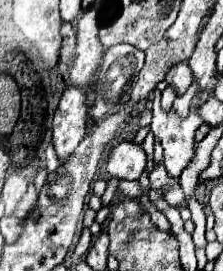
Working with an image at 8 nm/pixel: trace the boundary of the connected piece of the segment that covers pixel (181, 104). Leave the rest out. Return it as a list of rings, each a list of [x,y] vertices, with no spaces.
[[[193,82],[186,91],[186,93],[184,93],[184,95],[174,100],[173,108],[179,117],[185,118],[188,115],[191,101],[197,90],[198,90],[198,85],[197,83]]]

